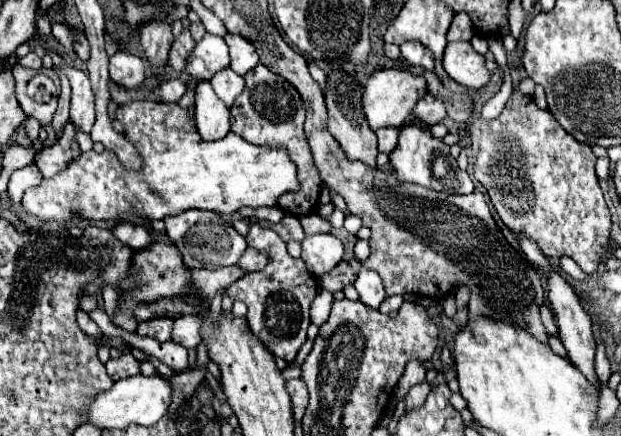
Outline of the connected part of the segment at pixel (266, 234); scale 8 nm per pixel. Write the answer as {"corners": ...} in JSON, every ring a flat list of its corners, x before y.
{"corners":[[258,223,250,225,246,235,248,247,254,247,266,253,268,263,262,271,244,273,238,281,234,281,226,295,234,301,242,301,248,307,248,325,250,331,266,345,266,349,282,357,284,361,292,361,300,347,306,343,306,329,310,325,310,303,318,295,318,279,306,269,302,259,294,259,286,251,286,243,268,227,260,227]]}

